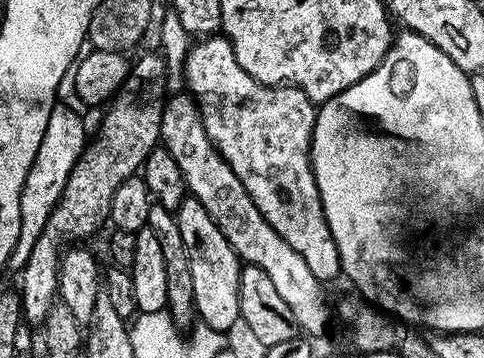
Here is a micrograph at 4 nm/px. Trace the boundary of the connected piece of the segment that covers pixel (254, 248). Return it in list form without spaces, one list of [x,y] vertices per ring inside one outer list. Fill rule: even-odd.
[[[183,92],[169,97],[163,108],[160,134],[163,147],[170,151],[174,162],[182,170],[191,199],[206,206],[206,214],[214,218],[218,230],[222,230],[226,242],[230,242],[244,264],[258,266],[258,270],[266,273],[286,306],[290,306],[297,329],[312,338],[322,335],[328,328],[328,300],[320,289],[323,288],[322,281],[314,278],[303,258],[278,235],[278,230],[274,230],[266,218],[262,218],[258,206],[254,206],[254,198],[246,194],[246,186],[242,186],[238,174],[230,170],[228,163],[210,142],[202,124],[200,109],[191,95]]]

